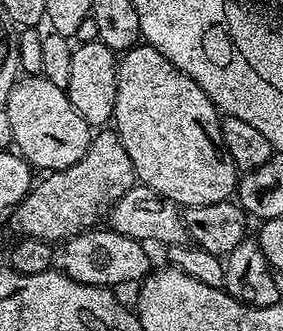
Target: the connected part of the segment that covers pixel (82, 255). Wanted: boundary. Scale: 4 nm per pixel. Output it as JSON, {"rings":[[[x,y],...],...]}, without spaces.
{"rings":[[[96,227],[79,233],[62,244],[59,267],[67,277],[86,285],[111,289],[119,284],[136,284],[144,279],[153,267],[145,249],[146,246],[142,242],[121,235],[110,227]]]}

